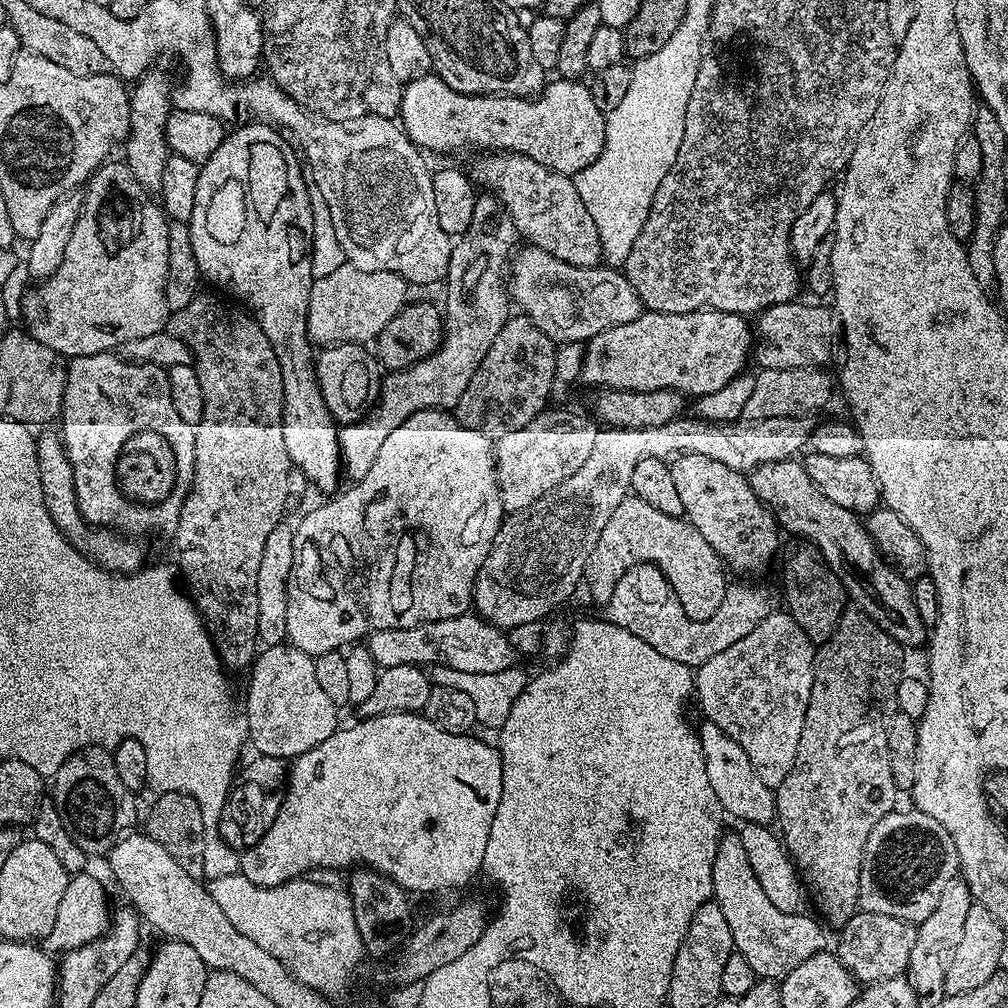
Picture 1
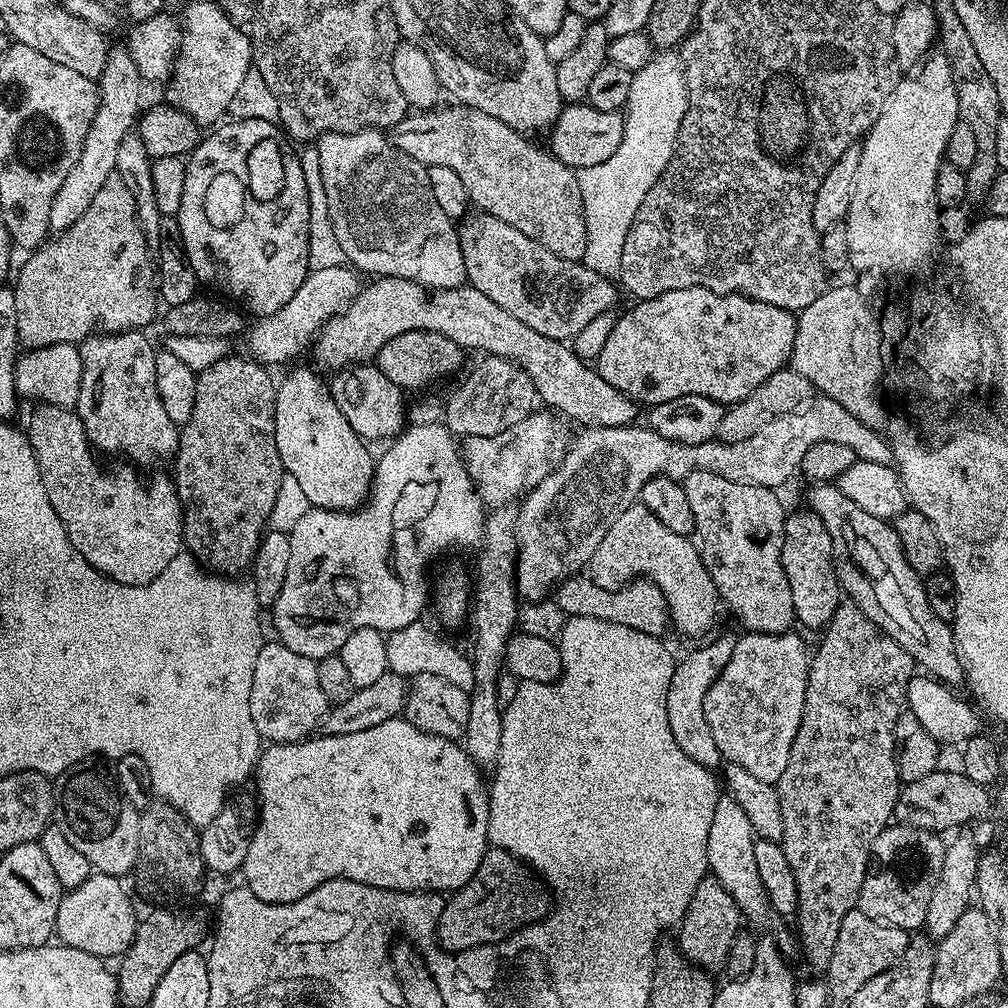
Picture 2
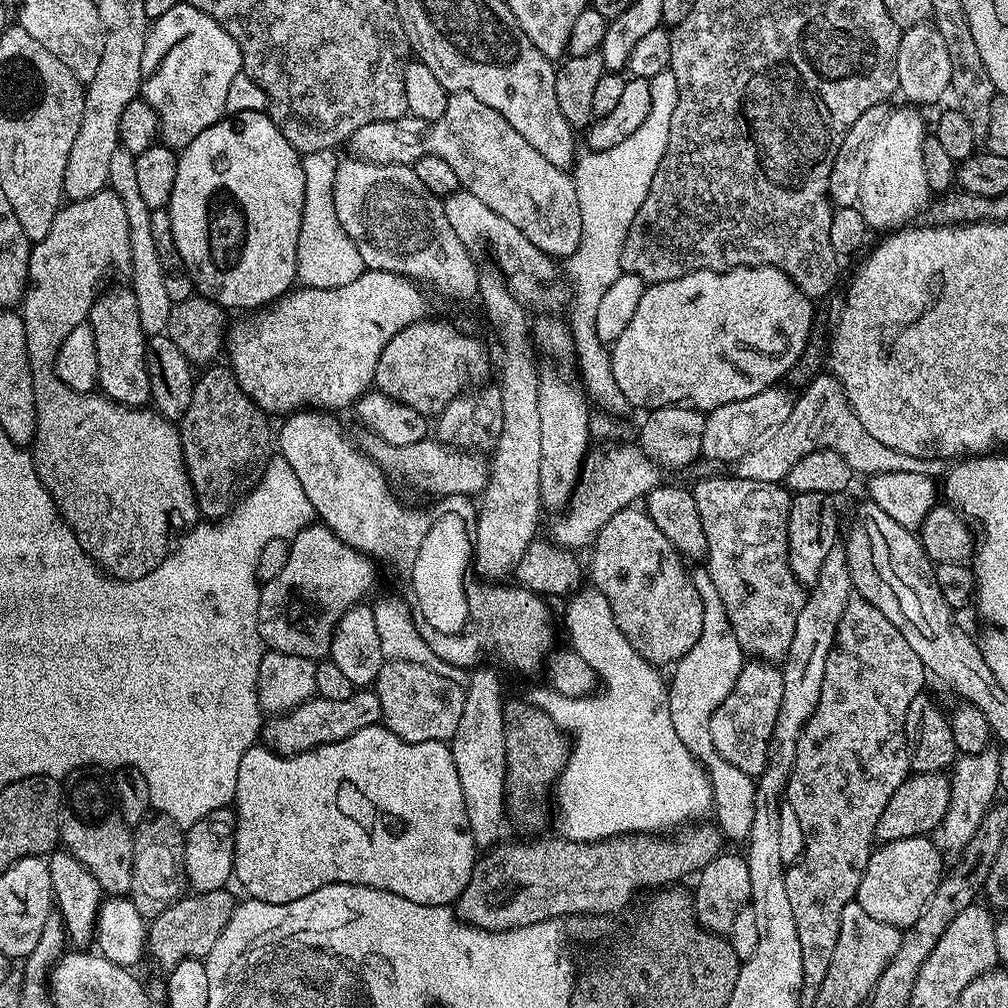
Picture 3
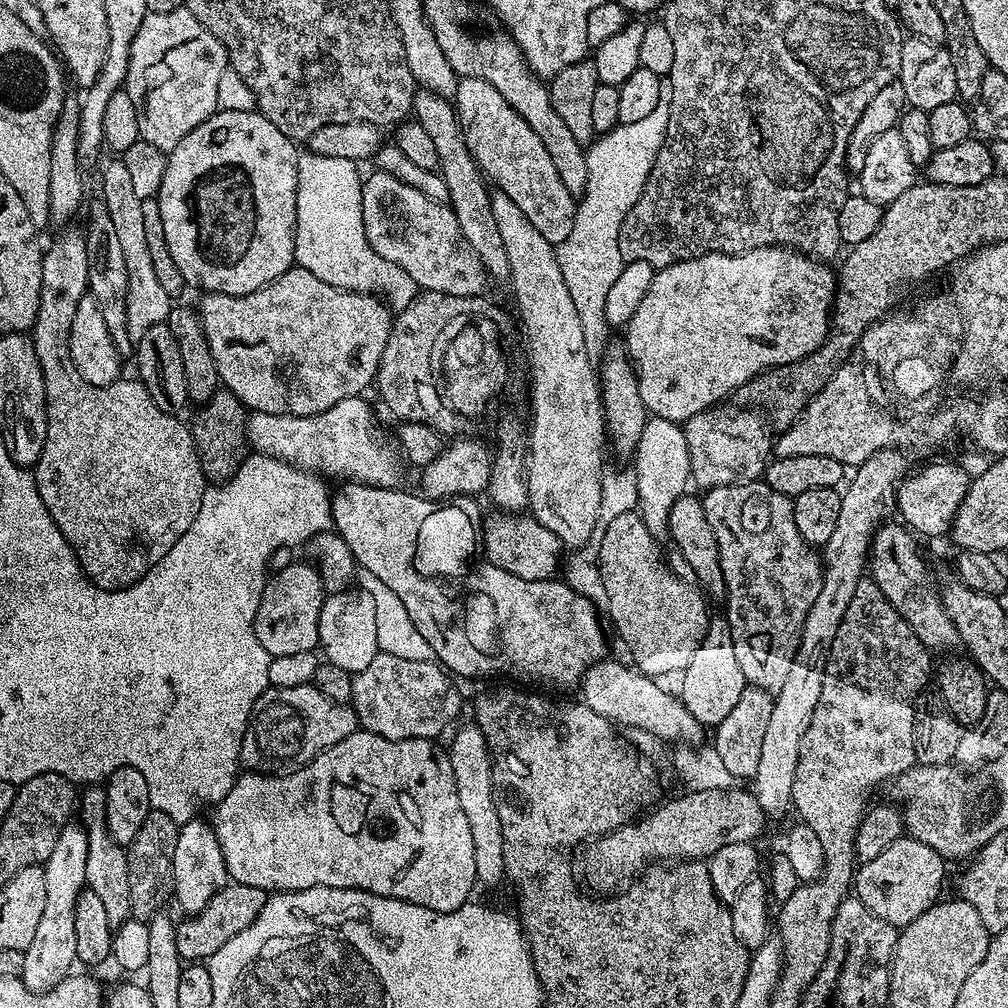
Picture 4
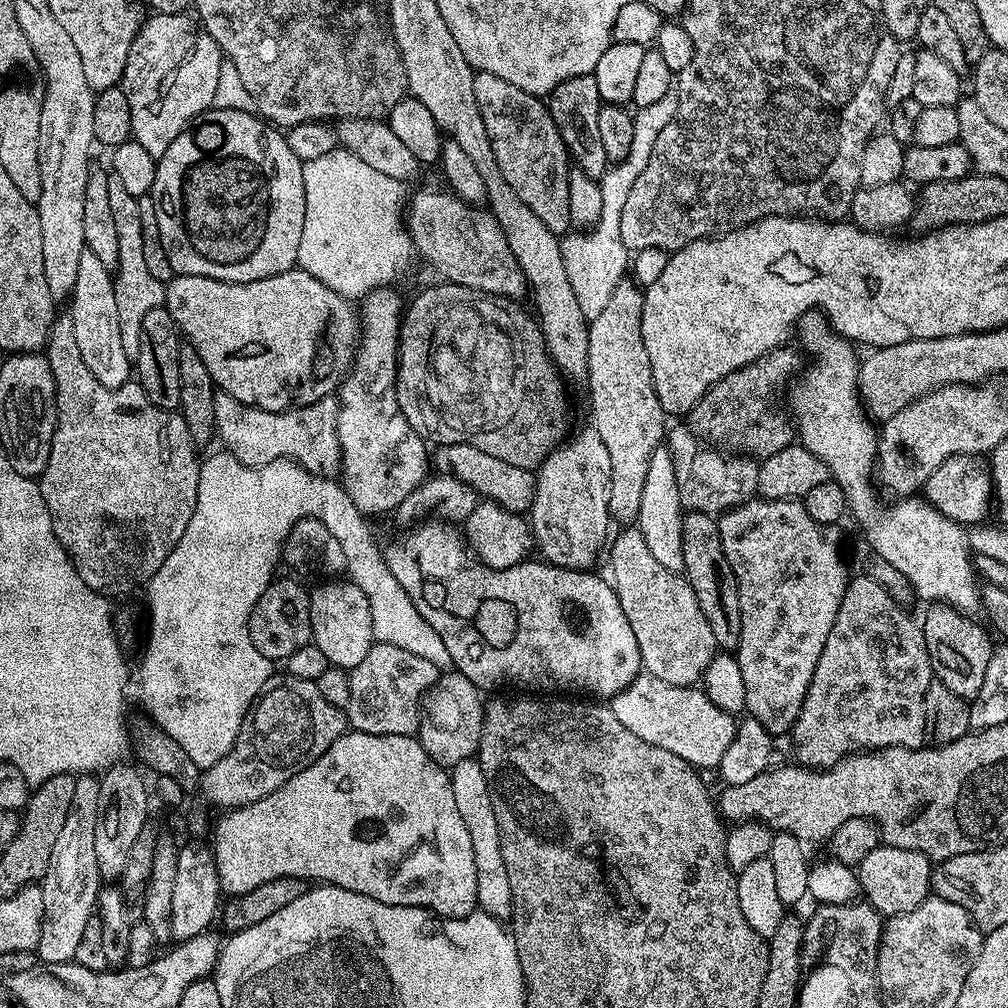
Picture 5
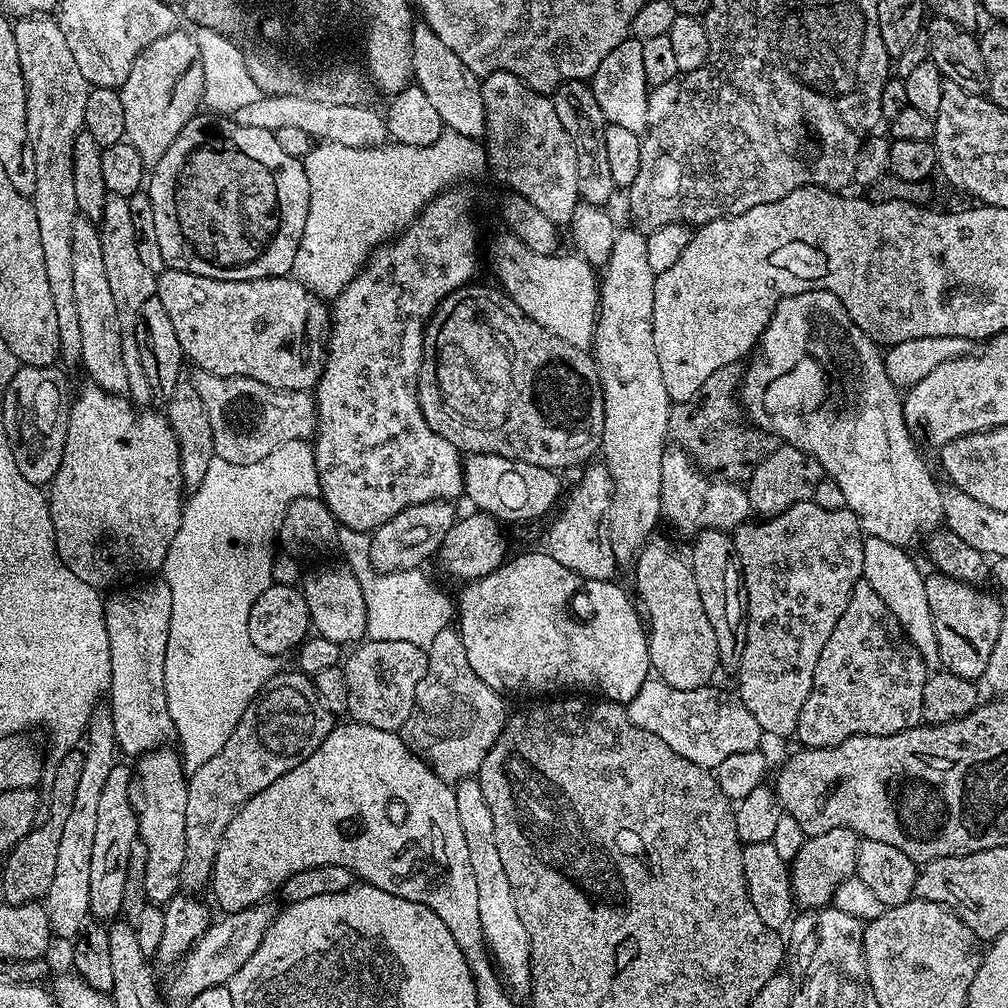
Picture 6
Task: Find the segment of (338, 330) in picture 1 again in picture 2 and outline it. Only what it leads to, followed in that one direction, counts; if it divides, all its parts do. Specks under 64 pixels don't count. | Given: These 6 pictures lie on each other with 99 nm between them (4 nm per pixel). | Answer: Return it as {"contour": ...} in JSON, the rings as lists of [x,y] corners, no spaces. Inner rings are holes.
{"contour":[[[332,266],[326,270],[311,270],[308,277],[298,286],[298,294],[269,316],[261,316],[255,321],[256,325],[249,327],[243,333],[243,351],[251,359],[259,360],[265,366],[289,363],[288,356],[296,356],[304,347],[315,341],[316,333],[331,316],[336,316],[348,307],[350,301],[360,293],[362,280],[351,267]]]}

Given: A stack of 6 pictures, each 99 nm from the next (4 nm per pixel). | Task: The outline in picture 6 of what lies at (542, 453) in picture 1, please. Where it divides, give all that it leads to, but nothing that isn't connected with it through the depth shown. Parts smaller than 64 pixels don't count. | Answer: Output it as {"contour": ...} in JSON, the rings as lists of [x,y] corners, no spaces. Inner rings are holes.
{"contour":[[[202,371],[195,375],[190,382],[206,408],[206,418],[210,418],[218,459],[225,459],[234,466],[249,466],[261,461],[284,442],[307,441],[316,431],[316,405],[308,392],[278,392],[245,376],[215,376]],[[240,420],[244,424],[256,420],[256,428],[240,428]]]}

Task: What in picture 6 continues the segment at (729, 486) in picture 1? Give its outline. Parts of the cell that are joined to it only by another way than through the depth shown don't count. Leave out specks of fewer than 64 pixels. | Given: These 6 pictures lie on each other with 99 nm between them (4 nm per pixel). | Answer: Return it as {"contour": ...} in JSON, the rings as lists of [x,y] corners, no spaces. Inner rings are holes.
{"contour":[[[803,500],[794,506],[790,506],[778,516],[760,518],[753,522],[745,522],[735,529],[732,541],[736,547],[736,556],[740,560],[740,575],[742,577],[742,591],[746,597],[746,650],[742,650],[742,662],[738,679],[740,679],[740,689],[738,695],[740,701],[754,714],[758,722],[761,733],[772,736],[791,737],[798,726],[798,714],[802,714],[802,705],[806,703],[806,697],[810,695],[810,686],[814,682],[814,666],[818,666],[818,658],[822,654],[822,646],[826,646],[826,641],[830,639],[830,634],[834,634],[834,626],[838,626],[838,618],[846,610],[850,602],[850,594],[854,586],[864,575],[862,570],[862,550],[864,549],[864,531],[858,522],[858,518],[850,509],[844,507],[842,510],[822,510],[812,500]]]}

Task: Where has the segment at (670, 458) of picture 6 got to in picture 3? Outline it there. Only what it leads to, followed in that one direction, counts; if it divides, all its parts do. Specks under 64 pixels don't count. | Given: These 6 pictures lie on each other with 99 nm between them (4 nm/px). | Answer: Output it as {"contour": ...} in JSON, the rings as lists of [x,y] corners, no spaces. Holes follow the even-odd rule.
{"contour":[[[773,386],[754,394],[742,401],[728,402],[718,406],[705,415],[705,430],[702,432],[701,453],[708,462],[717,460],[720,464],[735,465],[742,454],[746,454],[759,444],[768,433],[773,432],[786,418],[790,418],[790,410],[794,403],[793,393],[788,393],[784,386]]]}

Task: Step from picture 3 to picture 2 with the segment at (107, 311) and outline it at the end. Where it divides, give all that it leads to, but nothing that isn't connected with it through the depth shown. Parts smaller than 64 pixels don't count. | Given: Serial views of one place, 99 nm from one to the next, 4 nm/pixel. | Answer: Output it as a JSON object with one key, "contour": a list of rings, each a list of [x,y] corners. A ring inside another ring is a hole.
{"contour":[[[140,330],[119,334],[89,334],[79,345],[82,358],[82,390],[78,390],[78,402],[74,409],[80,417],[88,442],[97,453],[109,452],[112,456],[129,456],[137,465],[152,464],[155,460],[171,461],[180,441],[178,426],[170,422],[162,402],[158,398],[158,386],[154,378],[154,362],[157,349]]]}

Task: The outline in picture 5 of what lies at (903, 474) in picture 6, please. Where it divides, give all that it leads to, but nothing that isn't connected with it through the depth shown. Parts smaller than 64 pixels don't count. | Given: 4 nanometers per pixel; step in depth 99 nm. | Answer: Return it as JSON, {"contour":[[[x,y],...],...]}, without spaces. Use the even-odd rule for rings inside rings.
{"contour":[[[813,310],[811,312],[806,313],[802,319],[800,319],[798,325],[798,340],[800,336],[800,344],[799,347],[803,349],[806,353],[808,351],[808,356],[812,361],[807,361],[806,367],[803,369],[802,375],[791,385],[790,393],[792,392],[792,408],[790,407],[791,415],[794,417],[794,423],[796,425],[796,431],[798,433],[799,443],[806,450],[810,450],[810,454],[814,454],[818,457],[822,462],[826,462],[826,466],[828,467],[828,471],[830,473],[831,479],[835,480],[838,486],[842,486],[842,490],[846,494],[846,498],[848,499],[848,506],[851,512],[851,515],[856,515],[857,520],[864,526],[864,536],[868,539],[868,544],[870,547],[876,551],[875,555],[879,557],[881,560],[885,560],[886,562],[890,562],[890,566],[894,566],[896,570],[898,570],[902,575],[906,578],[908,582],[910,582],[910,586],[912,587],[913,593],[917,597],[920,596],[924,600],[928,600],[927,602],[935,602],[937,604],[949,604],[951,608],[956,608],[959,612],[965,614],[972,614],[981,607],[982,601],[980,598],[980,586],[981,581],[978,579],[978,573],[974,567],[974,556],[970,551],[968,546],[968,533],[965,531],[961,525],[955,524],[953,520],[950,518],[946,518],[946,514],[942,514],[933,504],[928,503],[927,500],[923,498],[904,498],[899,502],[900,504],[896,504],[893,508],[880,508],[880,504],[876,501],[876,492],[872,489],[872,480],[874,484],[874,469],[878,464],[878,432],[874,427],[872,429],[873,421],[869,419],[866,415],[866,409],[860,399],[860,390],[859,390],[859,382],[860,382],[860,362],[861,357],[859,355],[856,356],[856,351],[858,351],[857,345],[853,343],[853,341],[848,340],[844,336],[840,335],[839,332],[836,331],[835,328],[832,327],[827,316],[824,315],[823,312],[819,310]]]}

